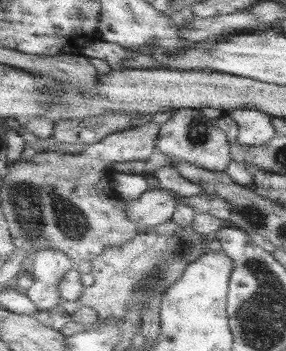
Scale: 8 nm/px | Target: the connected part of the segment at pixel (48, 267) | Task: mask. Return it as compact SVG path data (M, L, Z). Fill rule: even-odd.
M44 247L38 253L32 253L30 259L34 261L32 273L36 277L36 283L26 293L38 305L40 311L50 311L62 303L58 287L62 279L72 269L76 269L76 263L70 259L70 255L54 247Z

